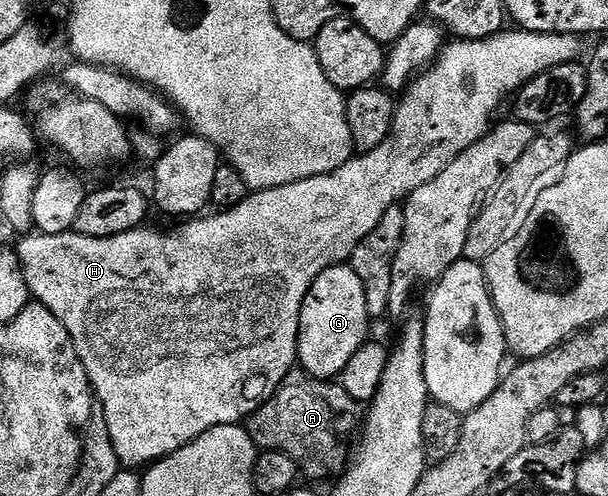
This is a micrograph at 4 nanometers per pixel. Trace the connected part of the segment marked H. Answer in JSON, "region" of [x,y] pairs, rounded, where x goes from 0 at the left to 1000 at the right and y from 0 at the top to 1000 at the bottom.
{"region":[[[832,56],[826,67],[806,77],[781,77],[778,81],[740,81],[729,91],[714,131],[694,143],[673,173],[668,175],[653,208],[648,226],[648,248],[641,270],[628,290],[610,302],[590,308],[576,319],[564,335],[538,351],[513,355],[507,363],[487,363],[480,371],[467,371],[439,383],[421,383],[411,389],[400,407],[388,411],[380,423],[359,423],[352,431],[319,435],[293,452],[288,464],[247,464],[229,460],[217,468],[204,468],[197,476],[153,480],[127,468],[102,474],[76,474],[58,470],[58,480],[43,480],[26,496],[30,516],[36,526],[39,556],[46,565],[51,595],[61,607],[71,609],[84,629],[112,661],[112,677],[118,677],[118,694],[125,694],[125,710],[141,744],[160,817],[171,831],[171,847],[178,847],[178,871],[184,871],[184,895],[191,903],[196,933],[207,944],[245,942],[275,923],[283,911],[303,903],[316,887],[336,879],[357,859],[388,859],[403,853],[411,837],[419,835],[439,806],[457,788],[457,778],[485,744],[490,730],[490,663],[493,661],[493,621],[500,613],[500,597],[513,581],[520,556],[548,536],[574,530],[582,514],[582,502],[625,452],[632,427],[638,419],[666,409],[684,379],[704,371],[757,306],[763,306],[783,282],[789,282],[808,260],[814,244],[813,228],[826,214],[826,204],[850,190],[870,157],[905,141],[924,125],[942,125],[952,115],[959,79],[949,69],[883,69],[857,56]]]}

